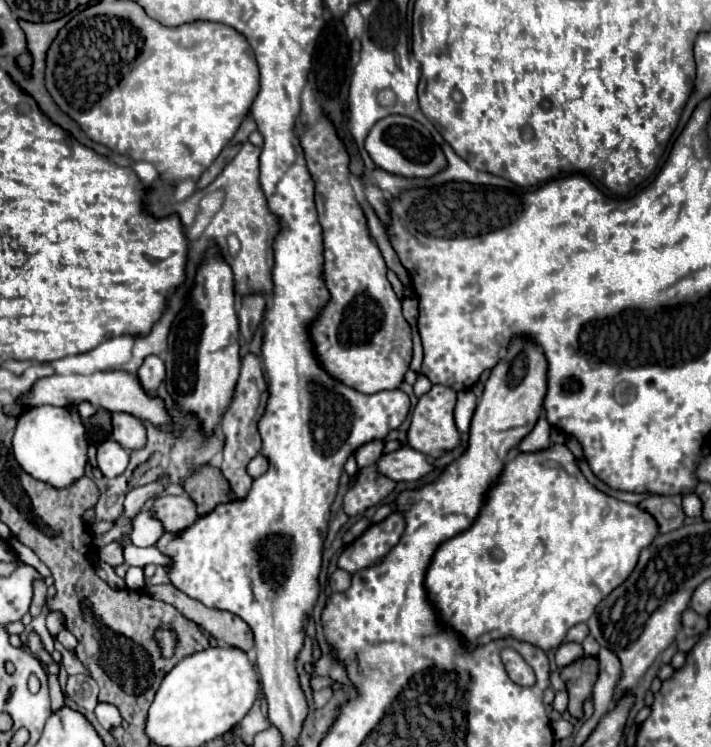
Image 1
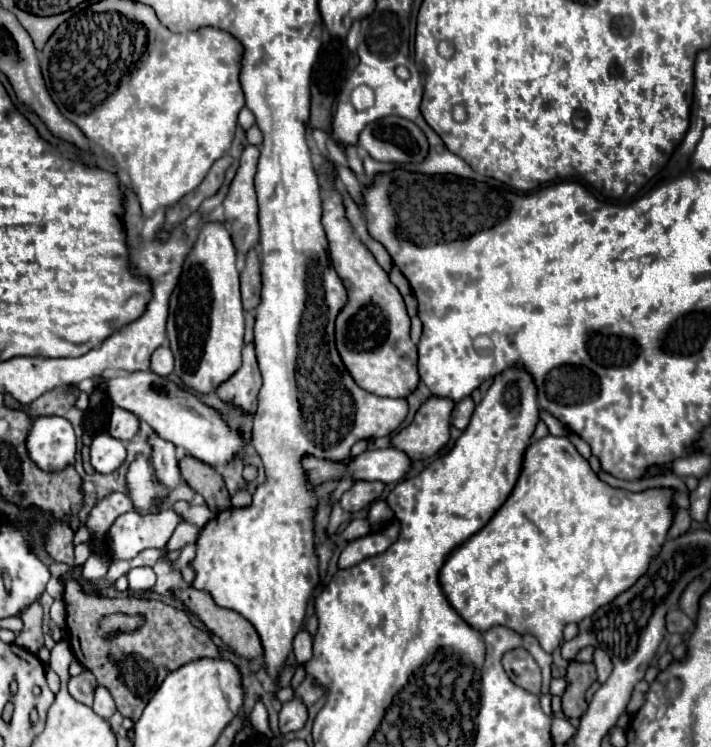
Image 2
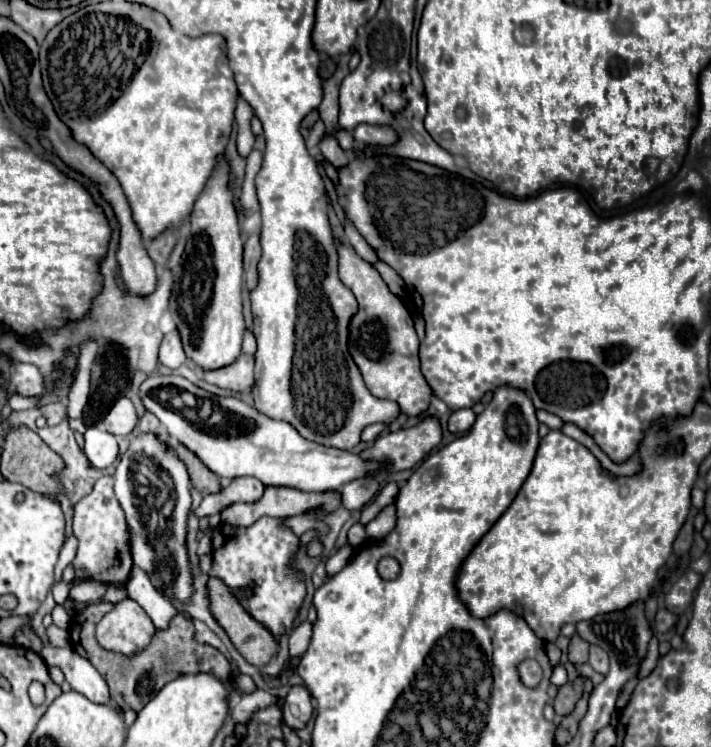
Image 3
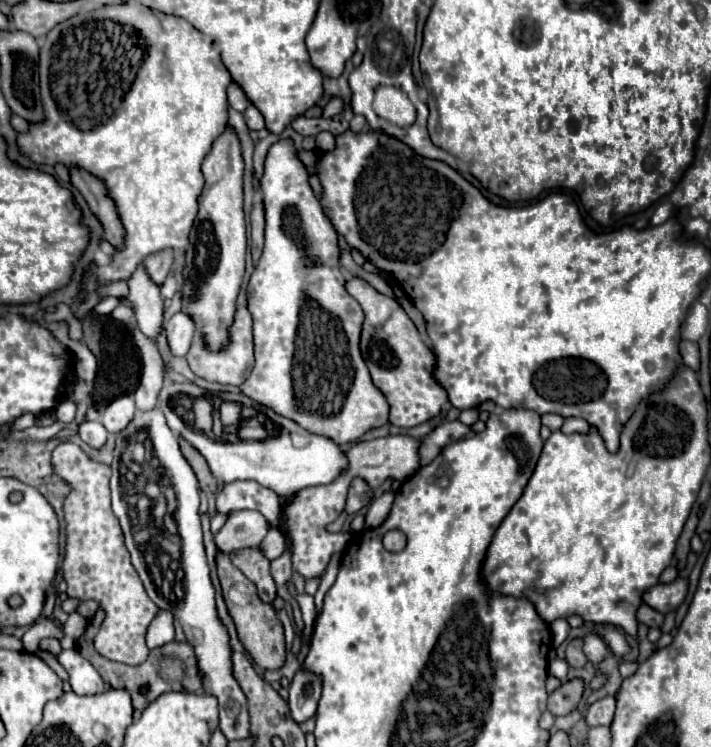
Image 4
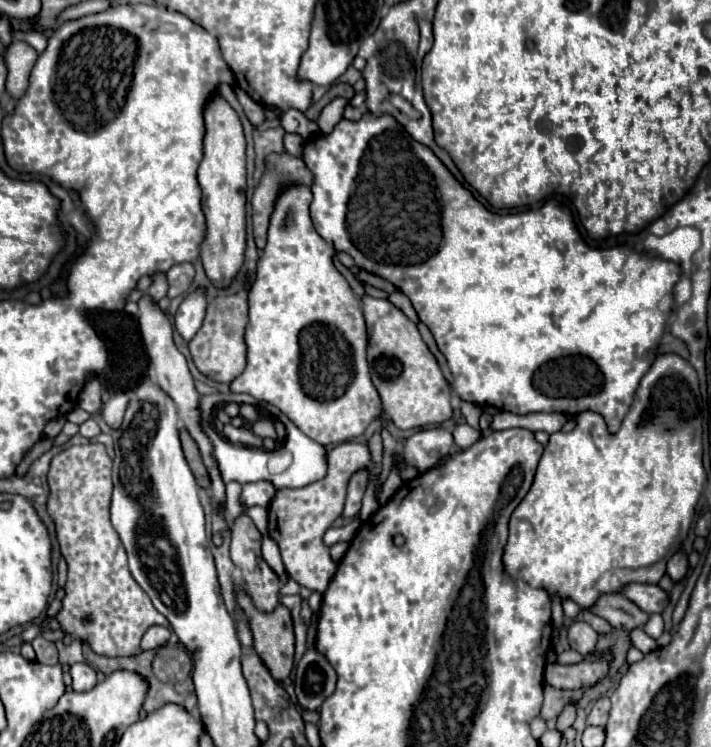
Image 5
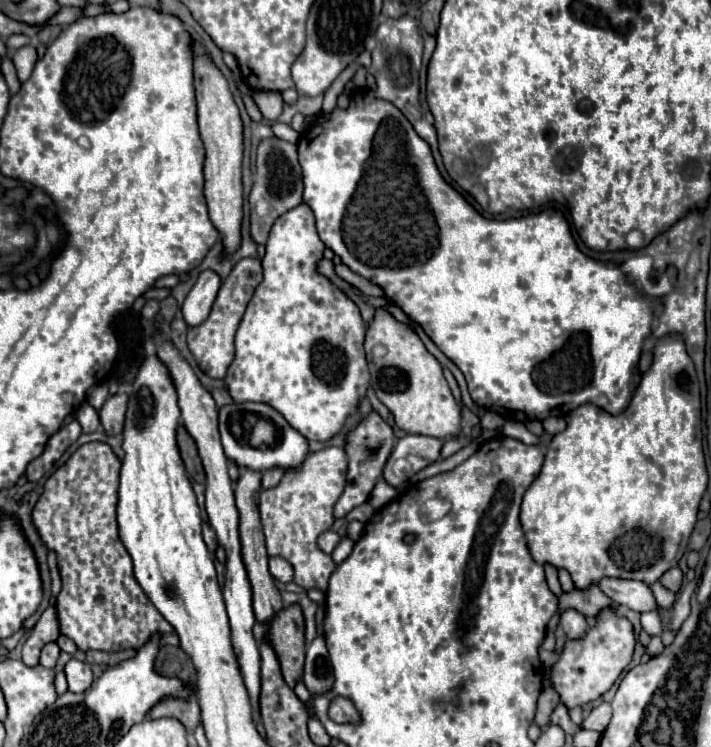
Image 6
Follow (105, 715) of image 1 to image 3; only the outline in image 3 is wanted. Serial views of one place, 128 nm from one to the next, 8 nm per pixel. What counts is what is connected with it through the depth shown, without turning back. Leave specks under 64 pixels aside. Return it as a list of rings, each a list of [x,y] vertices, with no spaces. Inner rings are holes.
[[[48,644],[42,648],[40,656],[48,666],[58,666],[64,672],[66,682],[70,682],[70,686],[74,686],[76,692],[84,694],[86,698],[98,704],[110,702],[108,686],[100,672],[72,648],[56,648]]]

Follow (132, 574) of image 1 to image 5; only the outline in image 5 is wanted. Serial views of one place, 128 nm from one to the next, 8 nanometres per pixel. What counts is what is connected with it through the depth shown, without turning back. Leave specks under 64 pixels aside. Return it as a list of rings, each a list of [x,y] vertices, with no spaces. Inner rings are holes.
[[[160,626],[148,628],[142,638],[142,650],[154,650],[156,647],[160,647]]]

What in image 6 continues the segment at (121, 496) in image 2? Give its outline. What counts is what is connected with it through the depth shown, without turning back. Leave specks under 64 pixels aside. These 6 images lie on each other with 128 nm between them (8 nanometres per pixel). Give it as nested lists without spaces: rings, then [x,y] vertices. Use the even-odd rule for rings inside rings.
[[[90,442],[80,446],[70,460],[60,466],[44,484],[44,492],[32,510],[32,522],[48,550],[56,552],[62,590],[56,598],[56,614],[60,632],[72,638],[78,650],[126,650],[142,648],[152,636],[174,634],[170,622],[156,610],[144,590],[134,578],[132,558],[118,540],[116,528],[116,488],[120,484],[120,460],[104,442]]]

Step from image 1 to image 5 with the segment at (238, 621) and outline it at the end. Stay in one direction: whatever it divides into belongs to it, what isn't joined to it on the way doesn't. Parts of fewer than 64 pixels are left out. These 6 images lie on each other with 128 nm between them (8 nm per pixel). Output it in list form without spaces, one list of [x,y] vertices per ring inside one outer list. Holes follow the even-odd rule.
[[[242,588],[236,590],[236,602],[250,620],[250,628],[252,628],[252,634],[254,634],[254,650],[260,654],[264,664],[270,668],[270,674],[278,682],[284,682],[294,668],[294,624],[292,624],[290,610],[286,606],[278,604],[274,612],[264,614],[264,612],[254,608],[250,596],[246,592],[242,592]]]

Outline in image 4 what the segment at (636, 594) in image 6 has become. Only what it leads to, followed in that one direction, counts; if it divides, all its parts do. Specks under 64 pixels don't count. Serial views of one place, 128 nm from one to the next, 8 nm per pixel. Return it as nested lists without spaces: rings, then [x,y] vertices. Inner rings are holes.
[[[678,578],[670,584],[656,584],[652,588],[648,588],[648,592],[644,592],[644,604],[648,604],[650,608],[666,614],[672,612],[680,606],[680,602],[686,596],[686,580]]]

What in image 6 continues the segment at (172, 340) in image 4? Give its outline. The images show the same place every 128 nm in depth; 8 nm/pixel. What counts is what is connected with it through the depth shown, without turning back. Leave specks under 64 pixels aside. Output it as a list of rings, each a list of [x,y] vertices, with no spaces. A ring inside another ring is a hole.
[[[204,270],[192,290],[188,292],[184,304],[182,304],[182,314],[188,326],[198,326],[208,318],[208,312],[216,300],[216,292],[220,290],[222,278],[214,270]]]

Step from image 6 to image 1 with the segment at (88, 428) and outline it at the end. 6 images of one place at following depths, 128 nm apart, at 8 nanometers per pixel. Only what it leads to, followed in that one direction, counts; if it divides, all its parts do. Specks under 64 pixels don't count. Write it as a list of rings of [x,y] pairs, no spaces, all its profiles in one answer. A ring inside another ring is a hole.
[[[106,440],[98,446],[98,468],[106,478],[120,476],[128,466],[128,450],[124,450],[116,440]]]

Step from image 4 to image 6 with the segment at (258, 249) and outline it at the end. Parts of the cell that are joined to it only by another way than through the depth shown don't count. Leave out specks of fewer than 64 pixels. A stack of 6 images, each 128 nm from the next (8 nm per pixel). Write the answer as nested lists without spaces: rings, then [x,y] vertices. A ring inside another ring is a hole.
[[[266,138],[256,150],[256,180],[250,192],[250,236],[256,244],[266,244],[276,218],[302,204],[302,170],[298,164],[296,144]]]

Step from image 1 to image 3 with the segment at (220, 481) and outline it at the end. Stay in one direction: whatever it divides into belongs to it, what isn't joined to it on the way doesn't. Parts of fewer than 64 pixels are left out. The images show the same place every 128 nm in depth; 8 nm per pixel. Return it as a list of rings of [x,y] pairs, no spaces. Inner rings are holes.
[[[178,444],[176,452],[178,452],[180,460],[186,464],[192,486],[196,490],[200,490],[202,494],[214,494],[220,490],[218,476],[214,472],[208,472],[208,468],[202,464],[202,460],[198,456],[192,456],[192,452],[188,452],[188,448],[184,448],[184,444]]]

